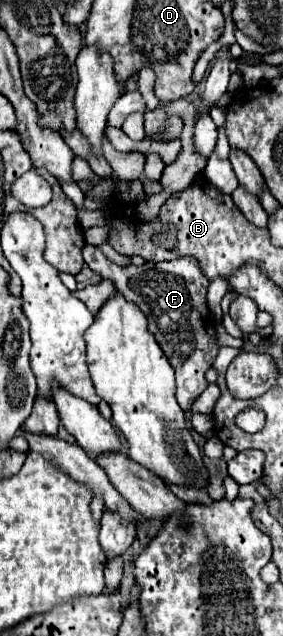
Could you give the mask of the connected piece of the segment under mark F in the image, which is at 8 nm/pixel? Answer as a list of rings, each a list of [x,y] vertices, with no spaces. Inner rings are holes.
[[[84,245],[82,255],[94,273],[100,273],[104,279],[112,279],[116,289],[142,309],[150,323],[150,331],[154,333],[158,345],[166,351],[166,357],[176,371],[178,403],[184,411],[190,411],[196,397],[208,387],[204,375],[218,355],[214,317],[206,305],[206,291],[210,281],[206,279],[198,261],[192,257],[176,257],[168,263],[118,267],[110,263],[110,259],[104,257],[104,253],[94,245]]]

